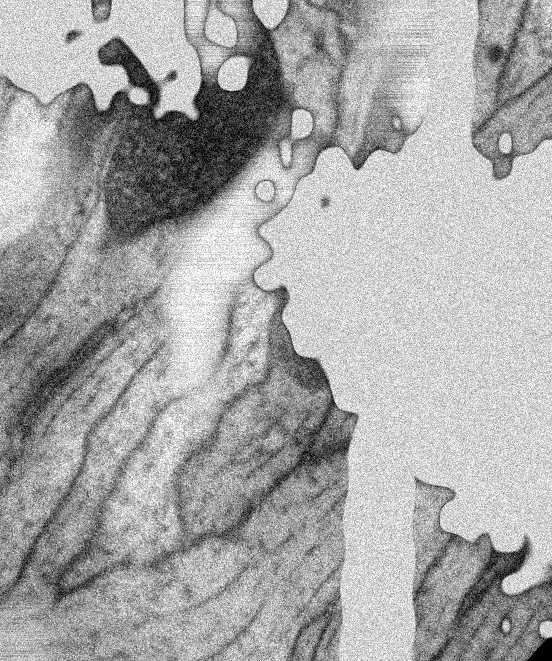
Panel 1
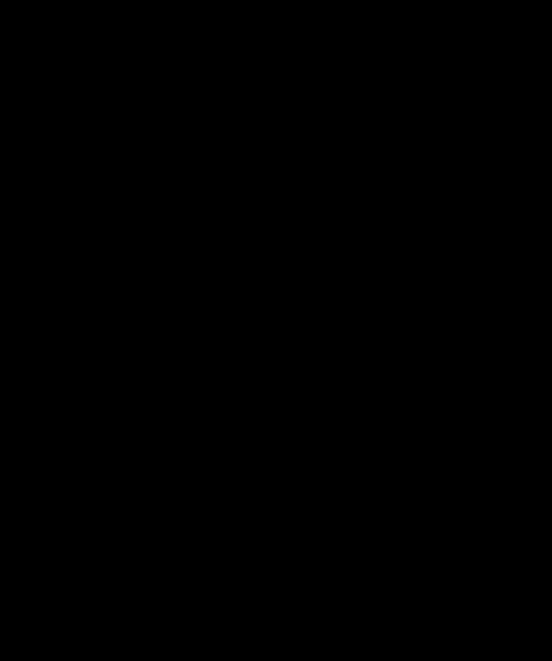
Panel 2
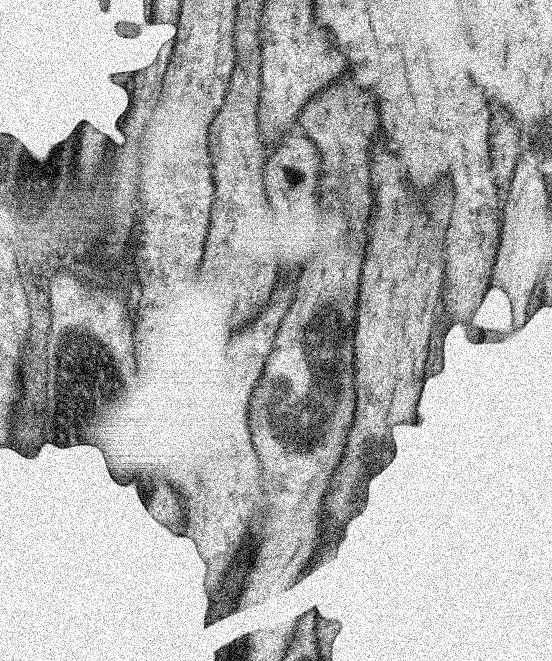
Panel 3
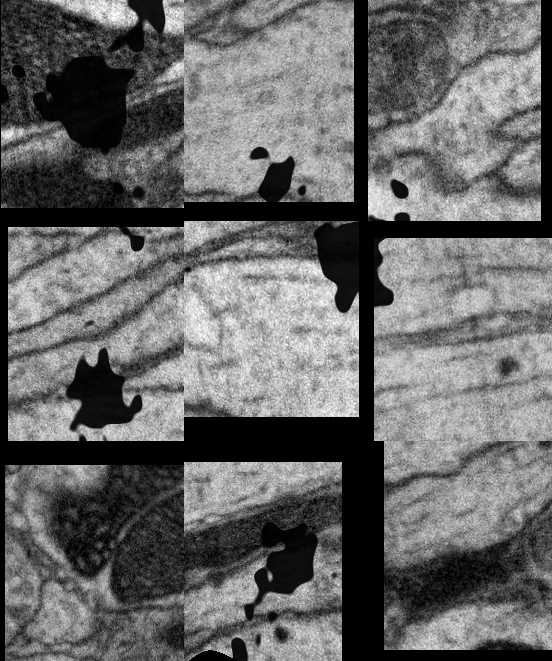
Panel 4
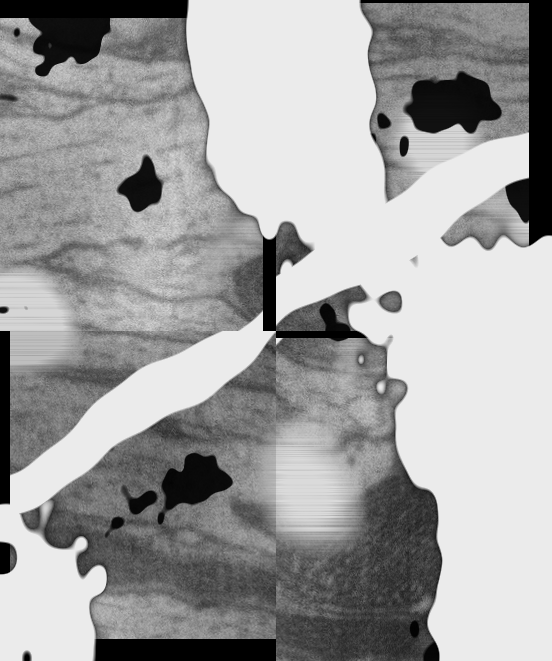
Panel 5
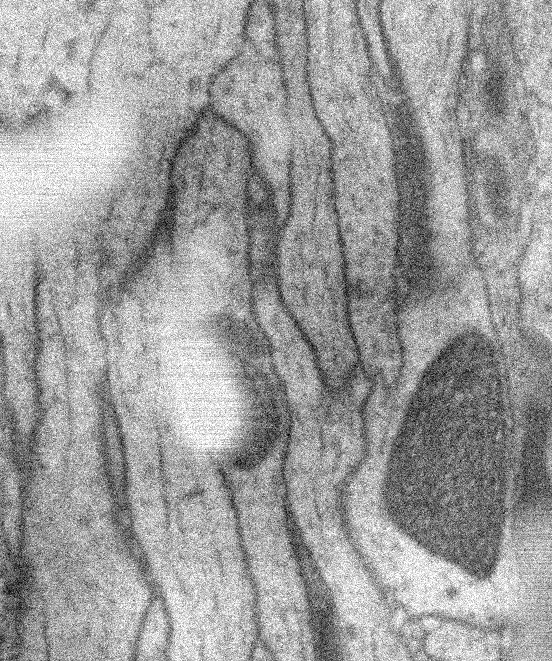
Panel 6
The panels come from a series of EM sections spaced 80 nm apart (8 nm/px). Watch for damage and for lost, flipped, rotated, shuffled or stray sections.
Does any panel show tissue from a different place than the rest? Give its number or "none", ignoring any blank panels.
none

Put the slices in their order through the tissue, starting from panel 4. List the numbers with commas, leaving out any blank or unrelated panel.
4, 5, 1, 6, 3

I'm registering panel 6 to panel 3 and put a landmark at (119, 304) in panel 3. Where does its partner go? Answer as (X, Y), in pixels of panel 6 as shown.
(419, 323)

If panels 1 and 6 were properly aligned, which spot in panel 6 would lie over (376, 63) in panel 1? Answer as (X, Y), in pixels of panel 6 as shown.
(350, 619)

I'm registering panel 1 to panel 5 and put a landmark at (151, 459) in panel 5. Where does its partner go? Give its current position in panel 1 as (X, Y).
(60, 350)

